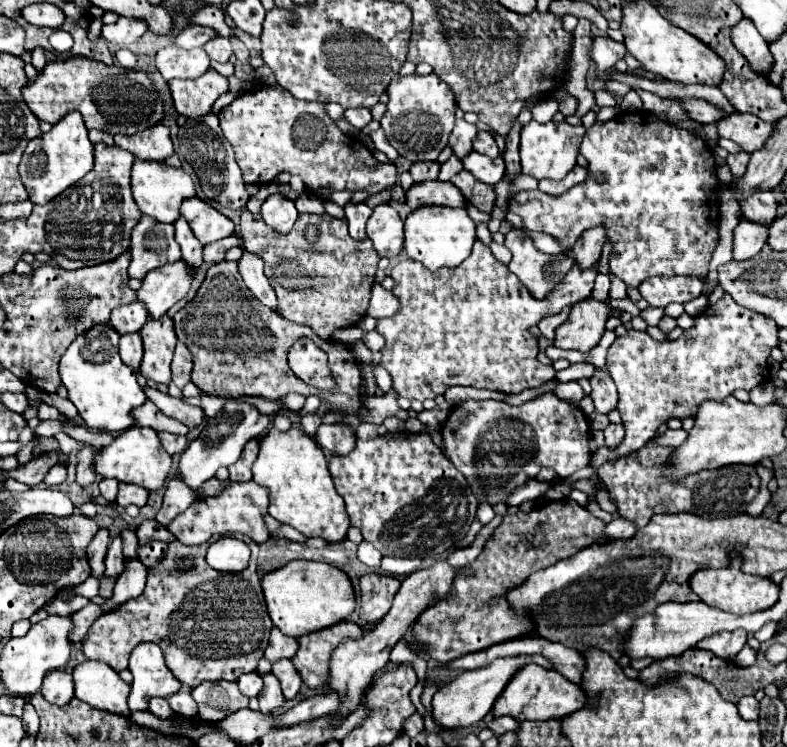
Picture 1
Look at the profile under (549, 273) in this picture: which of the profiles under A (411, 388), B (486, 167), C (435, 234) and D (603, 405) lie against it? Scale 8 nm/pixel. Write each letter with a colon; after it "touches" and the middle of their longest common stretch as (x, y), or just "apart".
A: touches (527, 287)
B: apart
C: apart
D: apart

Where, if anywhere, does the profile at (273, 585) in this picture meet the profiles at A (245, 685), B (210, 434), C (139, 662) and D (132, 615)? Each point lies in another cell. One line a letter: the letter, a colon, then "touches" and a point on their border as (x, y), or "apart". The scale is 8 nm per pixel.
A: apart
B: apart
C: apart
D: touches (265, 602)

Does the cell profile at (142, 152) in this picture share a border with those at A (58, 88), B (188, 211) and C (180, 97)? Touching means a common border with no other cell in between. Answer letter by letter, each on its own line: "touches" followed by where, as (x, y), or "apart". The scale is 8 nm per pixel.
A: touches (137, 132)
B: apart
C: apart

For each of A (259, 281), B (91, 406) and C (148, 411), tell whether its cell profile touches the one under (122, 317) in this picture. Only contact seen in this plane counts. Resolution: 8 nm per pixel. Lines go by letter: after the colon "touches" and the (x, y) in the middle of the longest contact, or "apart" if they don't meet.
A: apart
B: touches (114, 330)
C: apart

